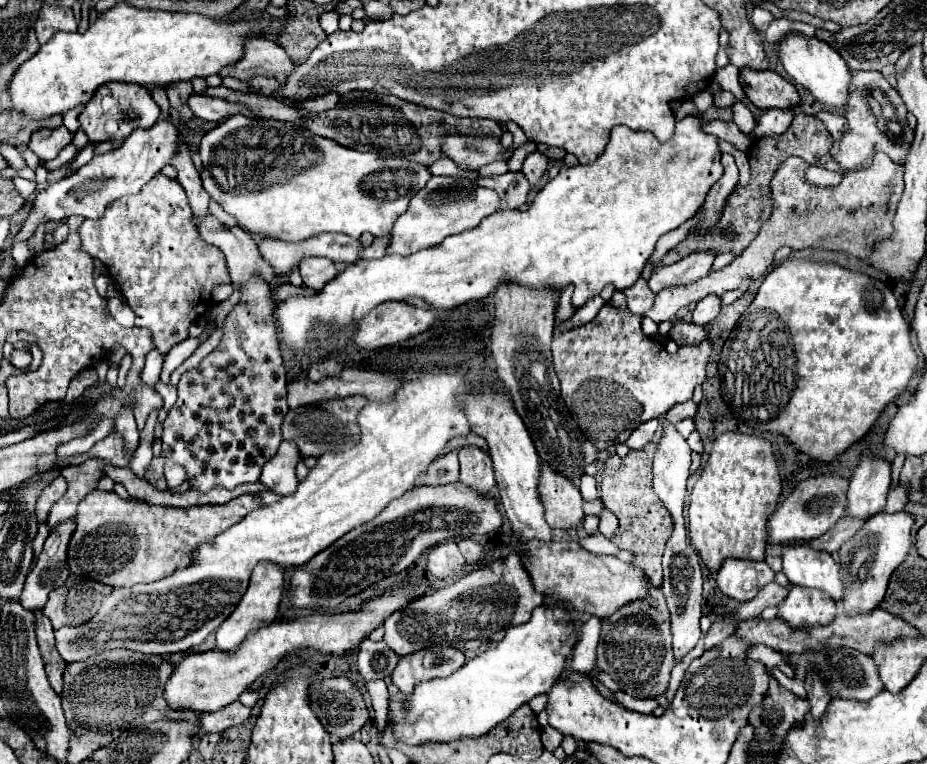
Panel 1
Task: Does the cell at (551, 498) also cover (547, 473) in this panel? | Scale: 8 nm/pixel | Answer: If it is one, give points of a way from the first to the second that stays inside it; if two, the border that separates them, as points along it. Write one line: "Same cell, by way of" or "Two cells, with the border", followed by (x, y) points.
Same cell, by way of (550, 486)

